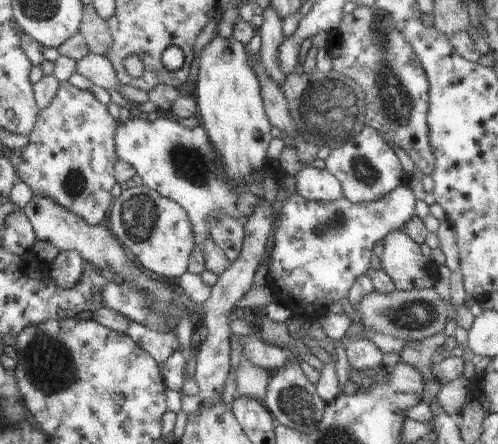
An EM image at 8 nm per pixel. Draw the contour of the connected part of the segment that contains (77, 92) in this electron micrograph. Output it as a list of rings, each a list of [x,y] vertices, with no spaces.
[[[59,81],[59,89],[52,102],[38,113],[33,131],[29,134],[30,143],[23,148],[23,159],[18,168],[19,181],[30,186],[34,195],[51,198],[89,225],[104,224],[114,199],[110,190],[116,184],[114,165],[118,158],[114,135],[117,124],[106,105],[100,103],[90,91],[79,89],[69,81]]]

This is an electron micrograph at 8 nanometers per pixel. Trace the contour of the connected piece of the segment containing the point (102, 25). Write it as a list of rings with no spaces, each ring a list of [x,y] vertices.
[[[90,3],[83,5],[79,33],[85,38],[92,53],[107,56],[113,40],[106,21],[97,15],[96,9]]]

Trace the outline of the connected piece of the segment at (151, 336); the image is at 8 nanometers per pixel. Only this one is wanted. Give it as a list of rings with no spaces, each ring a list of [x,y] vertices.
[[[131,322],[127,335],[159,363],[165,363],[174,352],[178,351],[178,337],[176,333],[159,333],[151,331],[144,325]]]

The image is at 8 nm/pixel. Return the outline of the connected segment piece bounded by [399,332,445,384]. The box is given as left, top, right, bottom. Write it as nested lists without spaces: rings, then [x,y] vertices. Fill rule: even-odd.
[[[442,333],[422,340],[407,339],[407,345],[399,352],[402,362],[413,366],[423,374],[423,382],[435,381],[432,376],[432,358],[437,349],[444,344]]]

